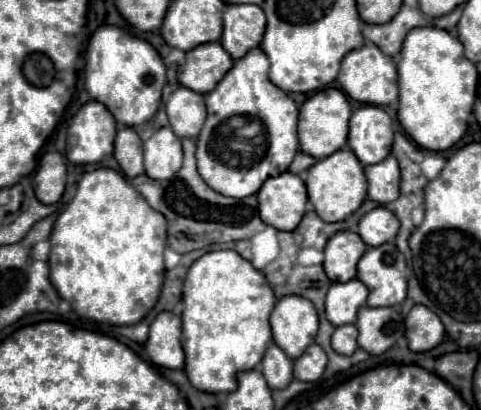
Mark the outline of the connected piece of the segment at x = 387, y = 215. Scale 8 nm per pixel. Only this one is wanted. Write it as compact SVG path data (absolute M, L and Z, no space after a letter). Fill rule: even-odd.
M378 206L360 218L358 234L364 244L378 246L378 244L392 242L398 232L398 226L400 226L398 218L388 208Z

